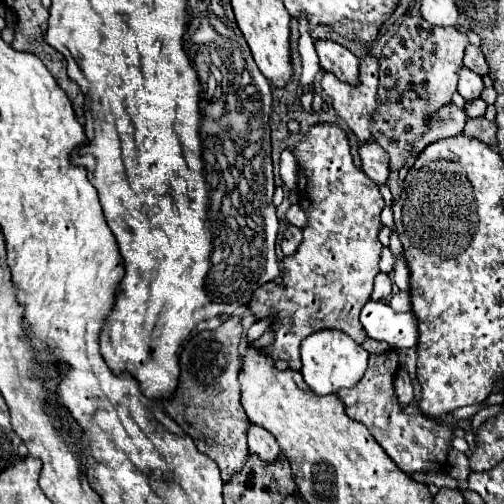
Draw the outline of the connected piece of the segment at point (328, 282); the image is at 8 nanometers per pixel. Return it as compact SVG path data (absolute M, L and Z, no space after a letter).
M316 124L308 130L308 134L294 146L294 156L300 166L298 172L298 204L308 214L308 226L304 228L304 240L298 246L298 250L292 256L286 256L282 260L282 282L284 288L275 282L268 282L254 291L248 303L252 314L256 318L264 318L268 314L276 312L276 318L272 322L274 326L274 344L262 348L268 356L274 360L286 360L292 370L300 370L300 342L324 328L334 328L346 332L354 342L362 344L366 338L366 330L362 328L358 316L362 306L368 302L374 278L380 272L378 260L382 242L378 240L378 228L380 228L380 212L384 208L384 198L378 190L378 186L360 170L354 166L350 144L346 132L338 124Z

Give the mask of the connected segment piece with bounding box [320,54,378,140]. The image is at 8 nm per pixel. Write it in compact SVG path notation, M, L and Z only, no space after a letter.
M364 54L360 58L360 76L358 76L358 84L348 84L348 82L342 82L338 80L332 72L328 70L322 70L322 80L320 80L320 86L322 86L322 92L326 94L326 100L334 106L338 118L342 118L348 128L360 138L360 140L372 140L370 136L370 130L368 130L368 120L376 108L376 88L378 88L378 60L376 56L372 54Z

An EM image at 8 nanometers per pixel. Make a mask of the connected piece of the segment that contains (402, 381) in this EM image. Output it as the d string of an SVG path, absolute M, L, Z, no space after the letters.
M400 368L400 370L396 372L394 386L396 386L398 400L400 400L402 404L412 402L412 398L414 398L414 394L412 394L412 382L410 382L410 376L408 376L408 372L406 372L404 368Z

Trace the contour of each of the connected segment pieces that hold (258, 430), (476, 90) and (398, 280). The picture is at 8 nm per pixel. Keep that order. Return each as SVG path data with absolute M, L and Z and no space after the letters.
M248 420L248 434L246 436L248 436L250 452L256 452L258 456L262 456L264 462L274 462L278 458L278 454L280 454L278 442L266 428Z
M462 66L462 68L458 70L458 94L462 94L462 98L464 98L466 102L480 98L482 88L484 88L482 78L480 78L476 72L472 72L472 70L466 68L466 66Z
M404 252L398 254L394 260L394 278L392 280L400 290L406 290L406 292L410 290L410 268L408 268L408 260L406 260Z

